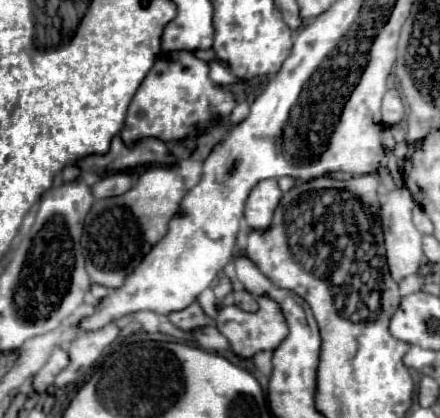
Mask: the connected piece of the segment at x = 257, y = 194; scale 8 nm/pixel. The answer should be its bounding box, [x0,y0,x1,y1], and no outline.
[244,178,282,230]

